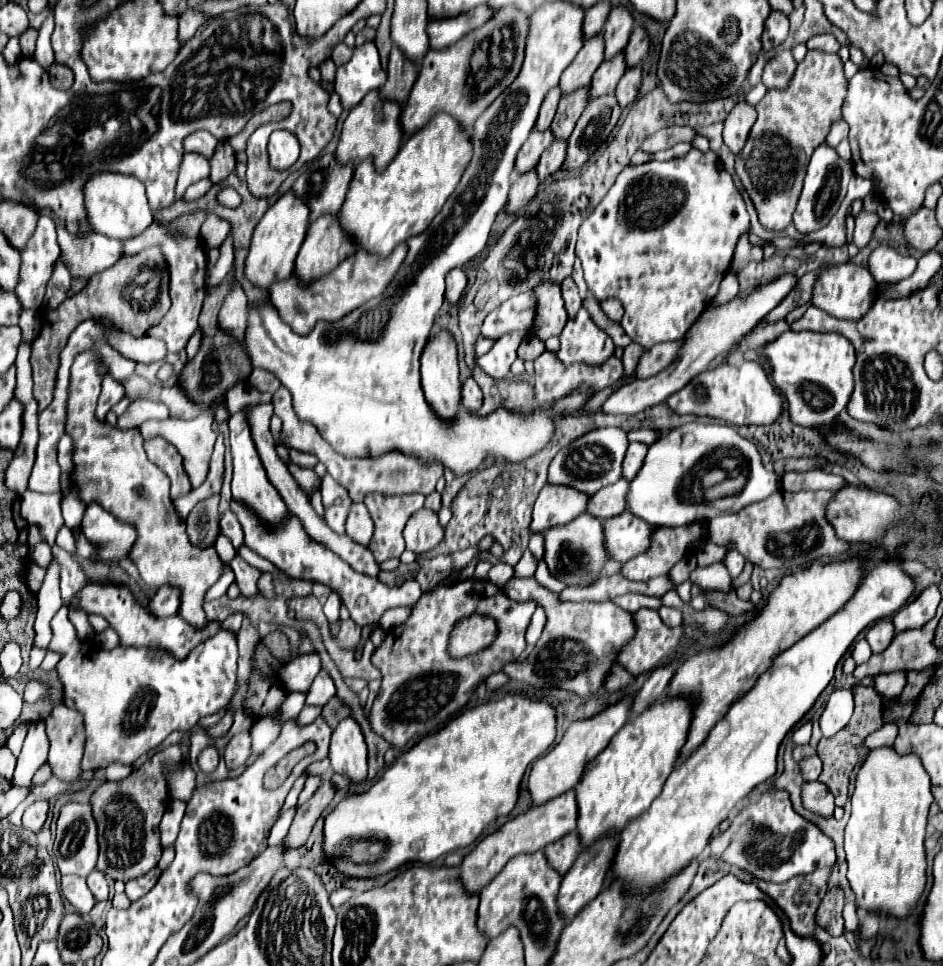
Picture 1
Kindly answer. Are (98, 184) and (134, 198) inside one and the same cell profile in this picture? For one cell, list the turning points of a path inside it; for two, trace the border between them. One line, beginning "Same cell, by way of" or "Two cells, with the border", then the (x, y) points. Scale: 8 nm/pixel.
Same cell, by way of (117, 187)

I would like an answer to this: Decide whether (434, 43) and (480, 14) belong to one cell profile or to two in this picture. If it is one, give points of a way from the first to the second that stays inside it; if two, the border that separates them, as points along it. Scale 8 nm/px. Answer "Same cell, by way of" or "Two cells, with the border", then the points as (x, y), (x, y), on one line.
Same cell, by way of (458, 28)

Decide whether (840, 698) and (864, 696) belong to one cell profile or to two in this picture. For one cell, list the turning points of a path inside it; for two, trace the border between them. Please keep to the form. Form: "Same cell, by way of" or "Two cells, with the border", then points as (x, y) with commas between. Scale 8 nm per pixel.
Two cells, with the border (823, 737), (834, 737), (843, 727), (849, 724), (854, 713), (854, 695), (852, 690)

